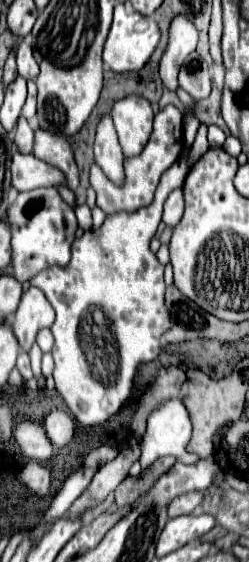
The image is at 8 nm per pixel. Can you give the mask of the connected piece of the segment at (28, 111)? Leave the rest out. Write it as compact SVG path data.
M32 79L28 81L28 99L26 99L26 103L24 103L22 115L24 115L28 121L36 115L36 85L34 85Z

